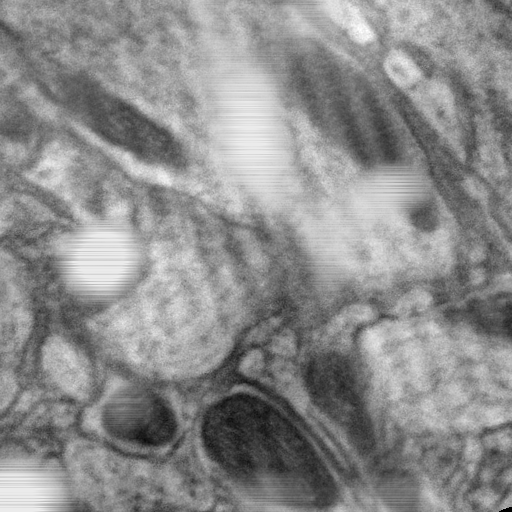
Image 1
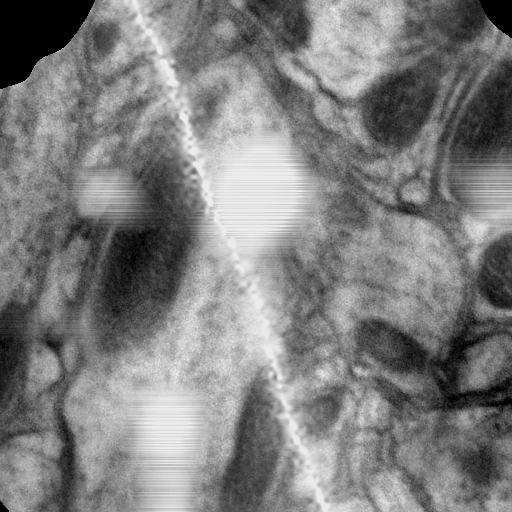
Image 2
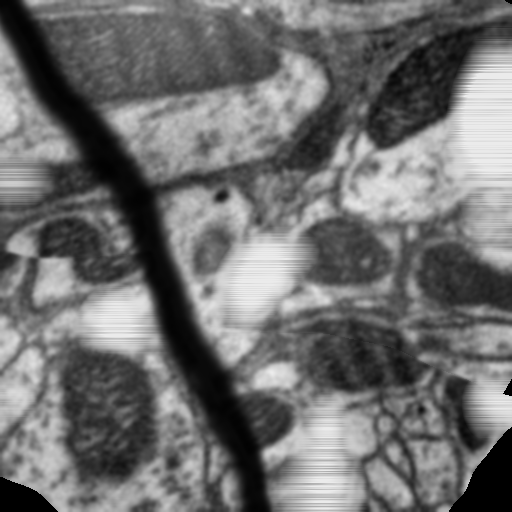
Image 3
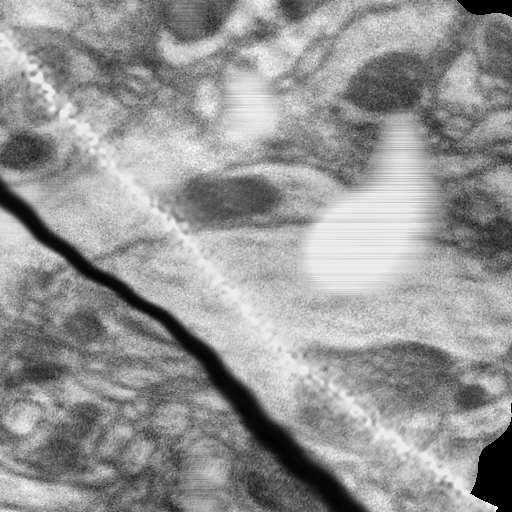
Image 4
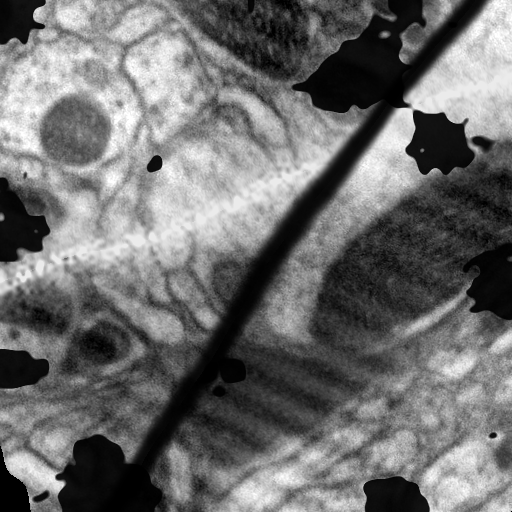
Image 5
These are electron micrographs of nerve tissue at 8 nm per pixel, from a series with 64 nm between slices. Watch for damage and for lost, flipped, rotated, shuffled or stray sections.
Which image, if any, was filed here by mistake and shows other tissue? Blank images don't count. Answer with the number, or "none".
4

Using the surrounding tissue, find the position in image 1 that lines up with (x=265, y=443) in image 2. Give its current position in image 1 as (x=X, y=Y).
(x=108, y=125)

